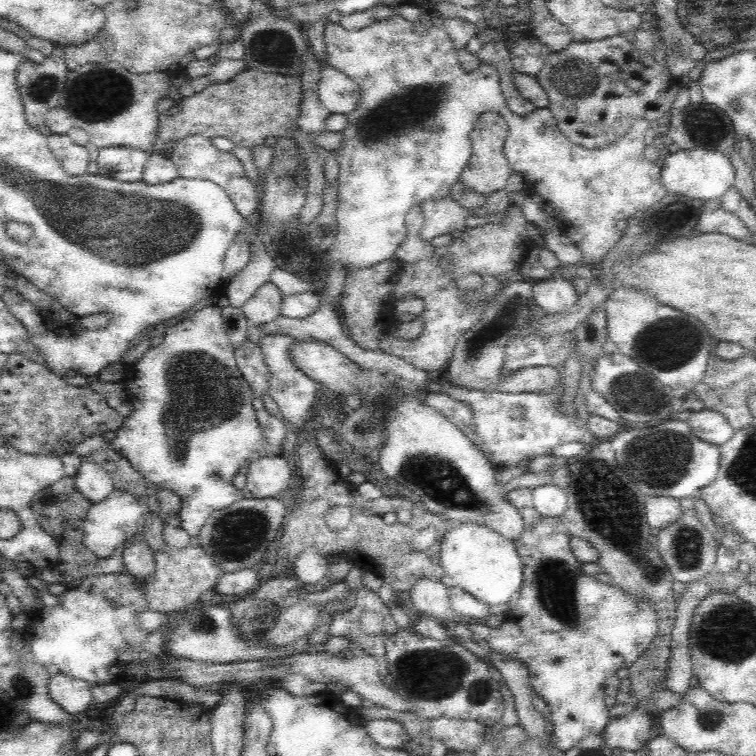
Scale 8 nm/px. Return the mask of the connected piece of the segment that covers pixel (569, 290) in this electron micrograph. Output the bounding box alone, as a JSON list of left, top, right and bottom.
[530,272,578,316]

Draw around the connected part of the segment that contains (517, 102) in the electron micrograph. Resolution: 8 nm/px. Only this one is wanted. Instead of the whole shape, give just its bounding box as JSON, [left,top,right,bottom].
[478,42,538,116]

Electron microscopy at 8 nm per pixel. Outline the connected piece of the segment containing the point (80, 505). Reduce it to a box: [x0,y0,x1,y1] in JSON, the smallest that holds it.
[32,476,92,546]

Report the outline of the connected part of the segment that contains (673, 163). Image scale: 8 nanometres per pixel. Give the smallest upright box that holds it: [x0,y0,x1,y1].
[662,146,736,200]

